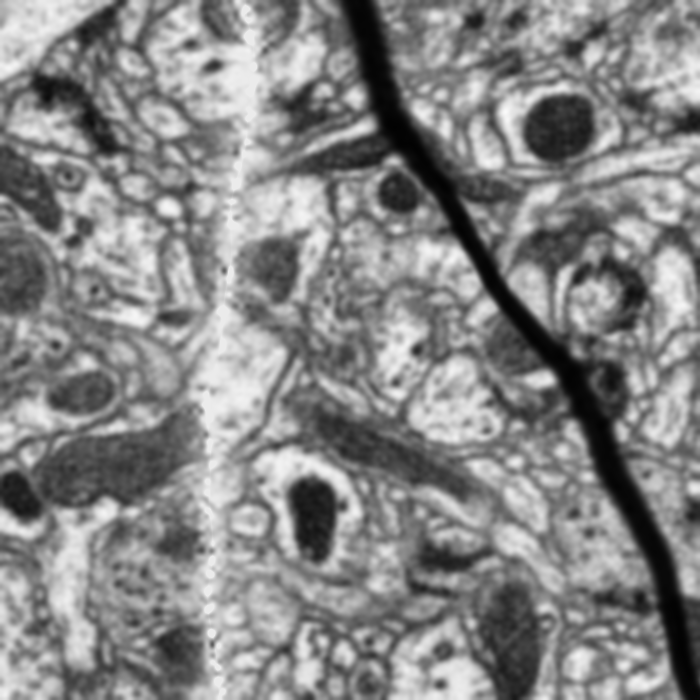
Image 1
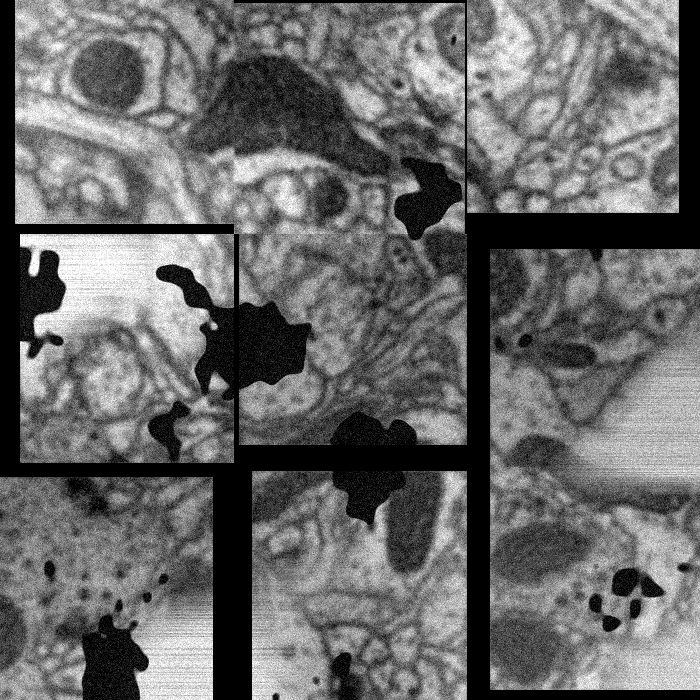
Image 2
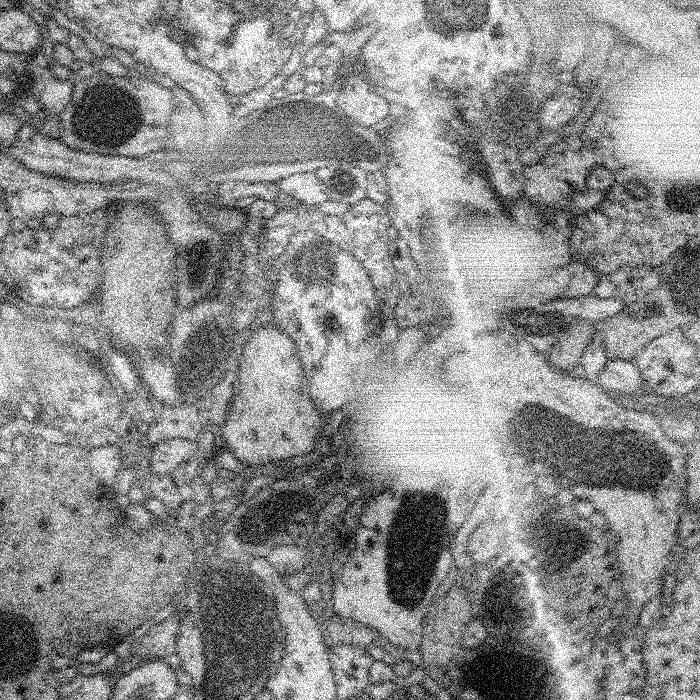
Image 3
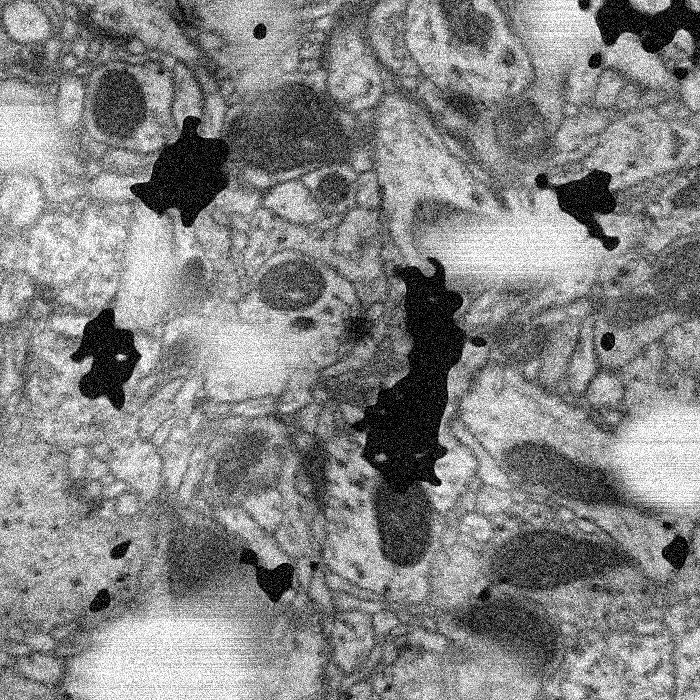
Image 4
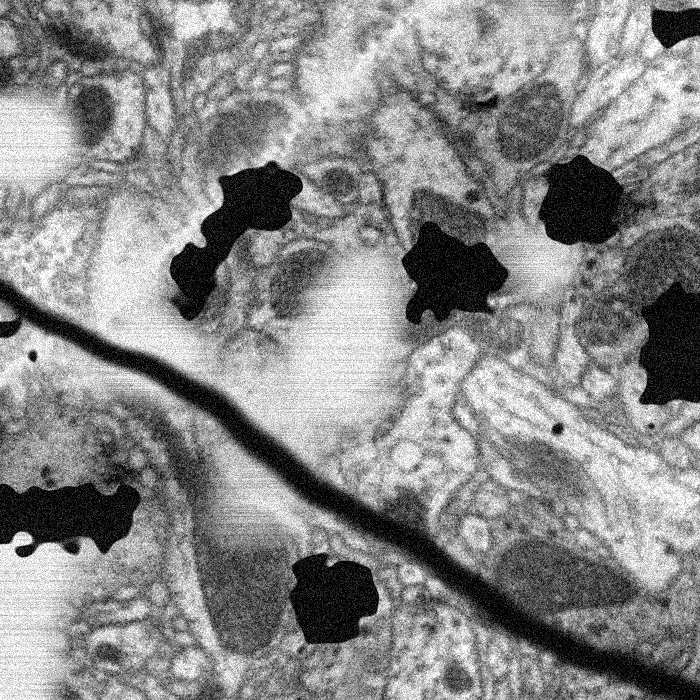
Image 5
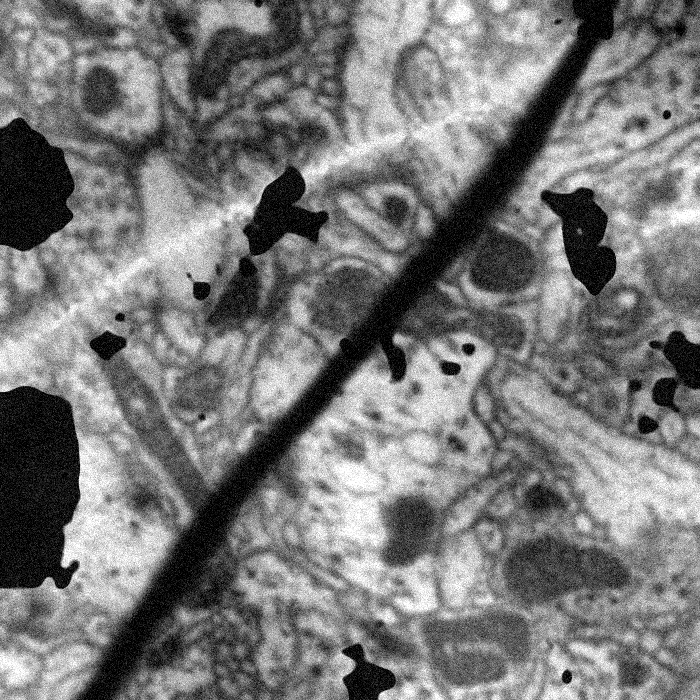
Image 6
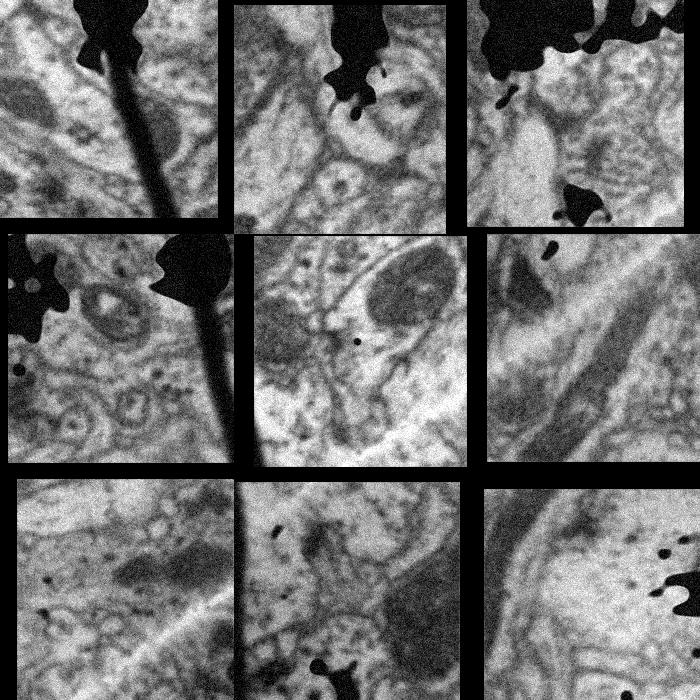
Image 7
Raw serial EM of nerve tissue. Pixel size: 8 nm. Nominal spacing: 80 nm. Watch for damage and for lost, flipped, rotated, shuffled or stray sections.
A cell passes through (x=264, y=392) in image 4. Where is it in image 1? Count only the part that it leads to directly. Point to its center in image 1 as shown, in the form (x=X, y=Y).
(x=454, y=407)

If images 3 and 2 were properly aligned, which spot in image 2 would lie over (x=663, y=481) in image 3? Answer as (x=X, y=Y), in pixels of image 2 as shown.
(x=686, y=504)

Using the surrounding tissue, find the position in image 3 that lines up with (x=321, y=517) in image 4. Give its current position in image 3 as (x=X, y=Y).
(x=340, y=566)

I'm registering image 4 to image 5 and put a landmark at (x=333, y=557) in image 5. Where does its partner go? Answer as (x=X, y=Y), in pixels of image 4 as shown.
(x=315, y=592)

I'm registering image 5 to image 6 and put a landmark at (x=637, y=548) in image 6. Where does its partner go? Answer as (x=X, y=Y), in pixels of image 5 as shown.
(x=649, y=566)

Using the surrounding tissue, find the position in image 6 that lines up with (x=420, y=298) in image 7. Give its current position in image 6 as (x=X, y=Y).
(x=344, y=310)

